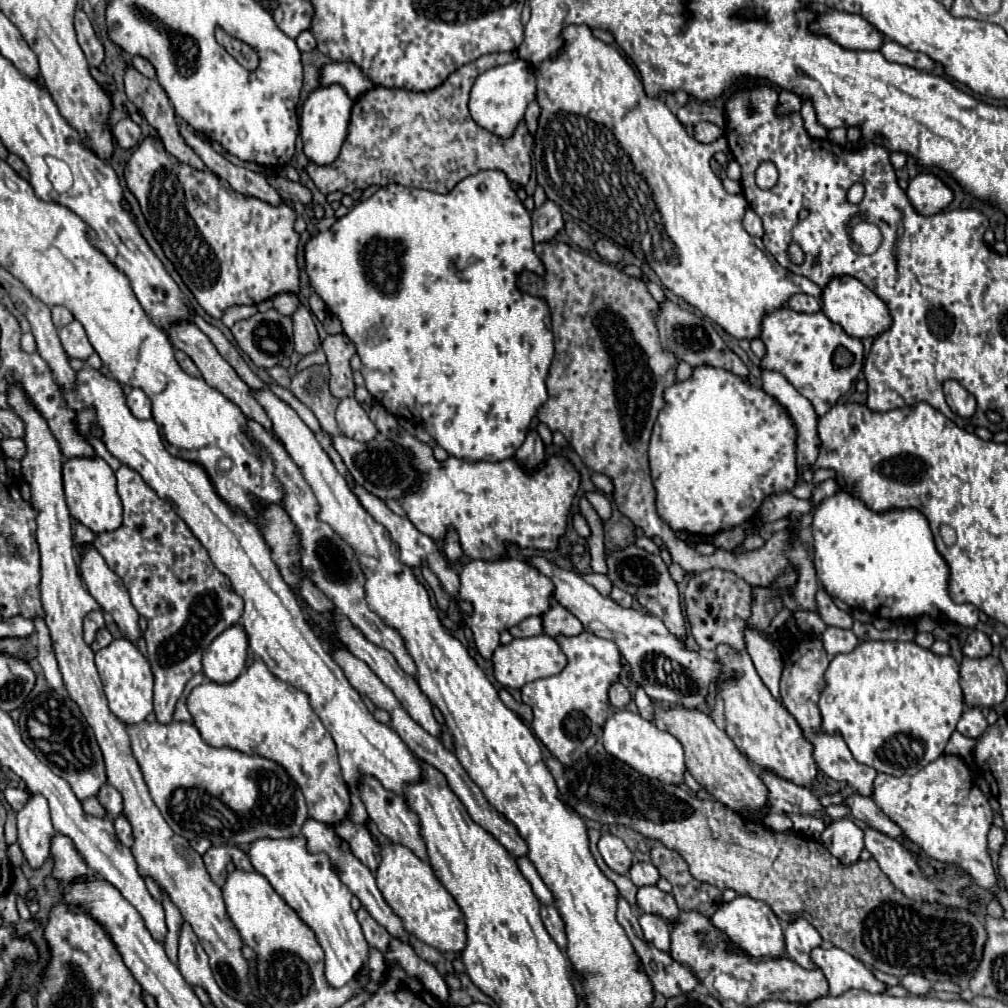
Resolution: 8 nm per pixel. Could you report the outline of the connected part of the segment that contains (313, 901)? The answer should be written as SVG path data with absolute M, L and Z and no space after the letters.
M259 839L249 849L251 865L267 877L275 893L299 915L299 919L315 933L325 951L325 979L339 989L353 981L369 963L369 945L363 929L351 909L351 891L331 871L331 859L323 851L311 855L305 849L305 839Z

